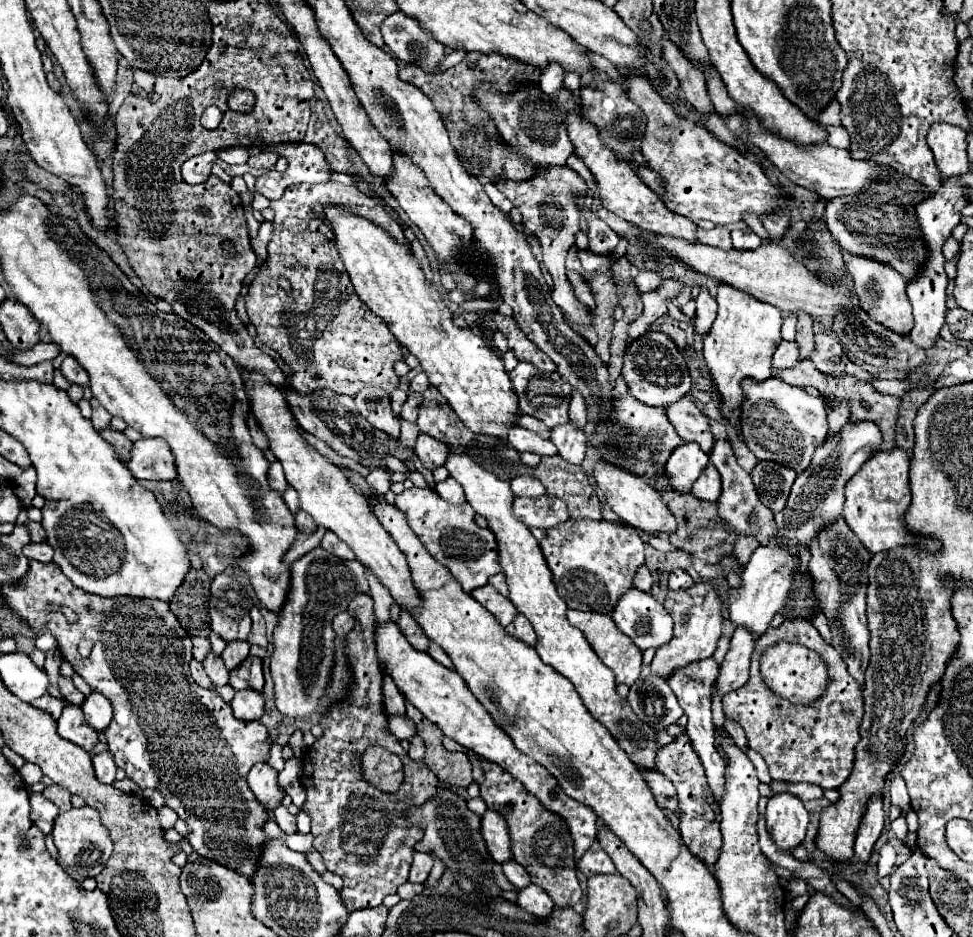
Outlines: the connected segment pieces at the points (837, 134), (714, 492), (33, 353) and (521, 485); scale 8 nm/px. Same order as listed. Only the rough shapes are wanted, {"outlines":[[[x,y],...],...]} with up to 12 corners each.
{"outlines":[[[831,125],[829,145],[849,149],[849,135],[843,125]],[[713,465],[693,485],[697,499],[715,503],[721,495],[721,479]],[[37,343],[29,351],[15,351],[13,363],[37,365],[55,359],[55,343]],[[515,477],[511,489],[515,495],[539,497],[545,487],[537,477]]]}

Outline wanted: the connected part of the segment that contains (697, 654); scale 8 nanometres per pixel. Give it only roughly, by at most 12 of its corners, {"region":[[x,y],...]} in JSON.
{"region":[[707,581],[669,591],[675,621],[651,673],[669,679],[707,659],[721,637],[723,613]]}

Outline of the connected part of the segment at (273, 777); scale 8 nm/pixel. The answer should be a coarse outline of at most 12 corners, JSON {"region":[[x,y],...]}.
{"region":[[257,763],[247,783],[257,801],[273,811],[285,793],[279,787],[277,771]]}

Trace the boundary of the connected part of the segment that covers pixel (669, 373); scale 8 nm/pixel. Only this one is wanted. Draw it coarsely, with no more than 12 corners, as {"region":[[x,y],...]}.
{"region":[[657,331],[625,351],[629,393],[667,407],[691,389],[677,345]]}

